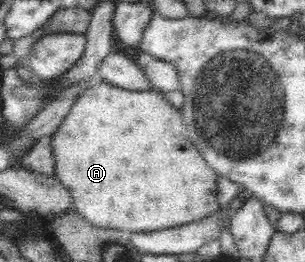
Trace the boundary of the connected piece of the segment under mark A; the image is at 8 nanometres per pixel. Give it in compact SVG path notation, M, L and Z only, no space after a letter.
M96 80L90 89L86 89L84 93L80 93L80 97L76 99L74 105L70 107L68 115L64 117L62 123L53 133L52 139L52 156L54 156L54 173L57 180L69 191L72 196L72 209L74 209L82 218L88 220L90 224L102 228L110 228L113 230L122 230L125 232L143 232L161 230L171 227L178 227L194 223L198 219L206 219L210 215L214 215L220 210L218 204L218 188L216 188L216 179L219 175L207 165L204 156L194 146L194 142L190 139L190 134L184 125L181 110L174 108L163 92L159 92L154 88L147 90L127 90L118 86L110 85L103 80Z

